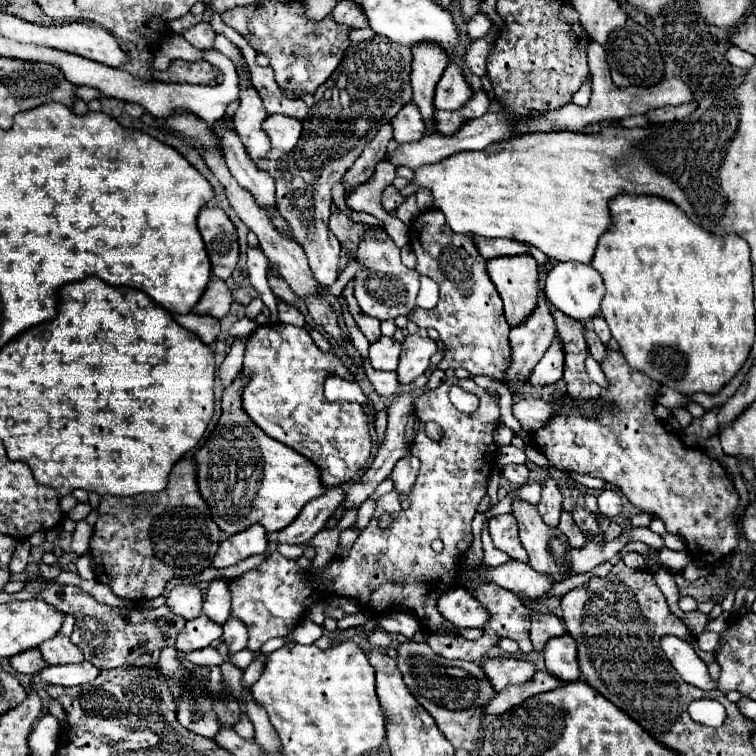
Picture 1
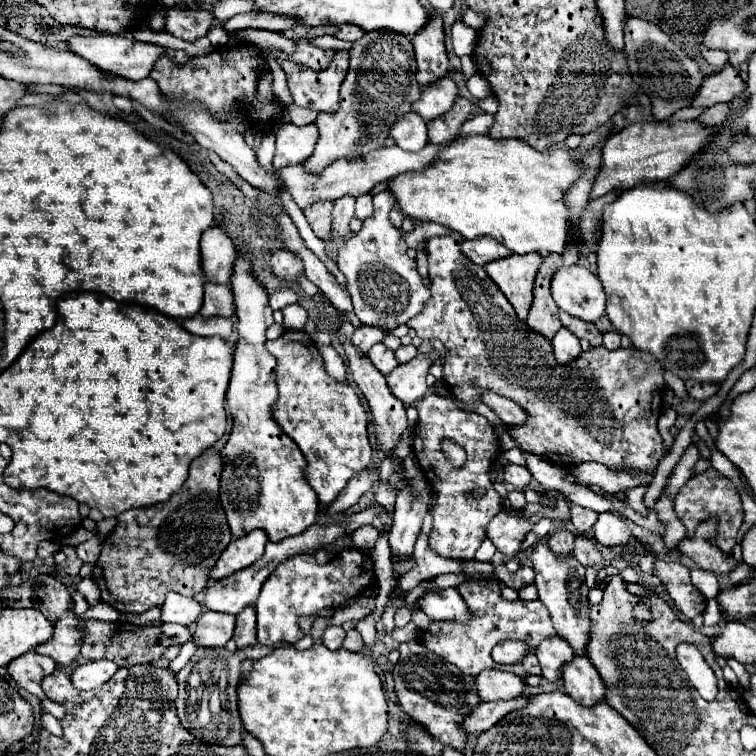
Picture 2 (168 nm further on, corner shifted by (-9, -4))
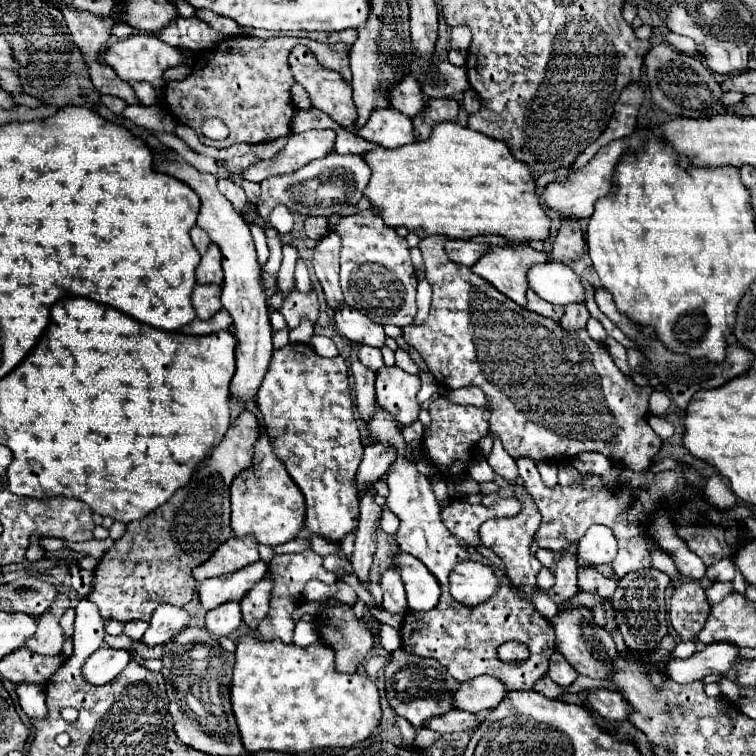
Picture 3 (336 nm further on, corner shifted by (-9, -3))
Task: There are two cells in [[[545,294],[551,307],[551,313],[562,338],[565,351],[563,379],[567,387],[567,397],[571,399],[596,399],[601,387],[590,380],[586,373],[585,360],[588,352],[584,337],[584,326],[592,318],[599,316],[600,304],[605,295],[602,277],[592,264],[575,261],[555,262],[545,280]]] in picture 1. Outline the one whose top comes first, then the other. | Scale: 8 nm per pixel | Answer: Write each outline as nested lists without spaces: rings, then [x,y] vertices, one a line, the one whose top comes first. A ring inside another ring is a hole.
[[[575,261],[555,262],[545,280],[545,294],[550,307],[578,322],[588,323],[599,316],[600,304],[605,295],[602,277],[592,264]]]
[[[551,307],[551,313],[557,328],[557,335],[562,338],[565,351],[563,379],[567,387],[567,397],[571,399],[596,399],[601,387],[590,380],[586,373],[585,360],[588,352],[584,337],[586,323],[571,319]]]

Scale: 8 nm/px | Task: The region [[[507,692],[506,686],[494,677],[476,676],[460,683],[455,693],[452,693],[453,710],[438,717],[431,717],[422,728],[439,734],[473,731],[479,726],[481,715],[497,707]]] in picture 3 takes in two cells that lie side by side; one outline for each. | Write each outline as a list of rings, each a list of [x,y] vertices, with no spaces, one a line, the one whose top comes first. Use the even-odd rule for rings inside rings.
[[[482,675],[460,683],[451,698],[454,710],[459,709],[481,716],[497,707],[507,692],[502,682],[496,681],[494,677]]]
[[[453,709],[438,717],[431,717],[430,721],[427,721],[426,725],[423,725],[422,728],[434,730],[439,734],[454,734],[475,730],[479,726],[480,721],[481,716]]]

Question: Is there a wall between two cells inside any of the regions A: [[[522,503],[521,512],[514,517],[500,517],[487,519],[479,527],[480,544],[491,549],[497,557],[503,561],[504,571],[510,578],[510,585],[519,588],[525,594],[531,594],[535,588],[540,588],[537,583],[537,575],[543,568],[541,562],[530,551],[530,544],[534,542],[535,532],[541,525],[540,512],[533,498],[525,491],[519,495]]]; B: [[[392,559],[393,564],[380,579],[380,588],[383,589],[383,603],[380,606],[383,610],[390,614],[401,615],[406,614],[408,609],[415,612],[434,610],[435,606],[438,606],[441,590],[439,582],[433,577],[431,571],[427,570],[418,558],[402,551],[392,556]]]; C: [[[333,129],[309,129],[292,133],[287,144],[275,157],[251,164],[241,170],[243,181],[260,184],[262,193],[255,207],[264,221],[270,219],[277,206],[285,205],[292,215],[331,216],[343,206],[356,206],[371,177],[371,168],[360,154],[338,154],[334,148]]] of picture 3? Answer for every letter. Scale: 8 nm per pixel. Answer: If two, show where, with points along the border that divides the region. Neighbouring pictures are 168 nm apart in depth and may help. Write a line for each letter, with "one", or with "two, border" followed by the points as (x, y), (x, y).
A: one
B: two, border (394, 564), (402, 581), (408, 608)
C: two, border (334, 150), (322, 158), (306, 163), (290, 173), (270, 176), (259, 183)

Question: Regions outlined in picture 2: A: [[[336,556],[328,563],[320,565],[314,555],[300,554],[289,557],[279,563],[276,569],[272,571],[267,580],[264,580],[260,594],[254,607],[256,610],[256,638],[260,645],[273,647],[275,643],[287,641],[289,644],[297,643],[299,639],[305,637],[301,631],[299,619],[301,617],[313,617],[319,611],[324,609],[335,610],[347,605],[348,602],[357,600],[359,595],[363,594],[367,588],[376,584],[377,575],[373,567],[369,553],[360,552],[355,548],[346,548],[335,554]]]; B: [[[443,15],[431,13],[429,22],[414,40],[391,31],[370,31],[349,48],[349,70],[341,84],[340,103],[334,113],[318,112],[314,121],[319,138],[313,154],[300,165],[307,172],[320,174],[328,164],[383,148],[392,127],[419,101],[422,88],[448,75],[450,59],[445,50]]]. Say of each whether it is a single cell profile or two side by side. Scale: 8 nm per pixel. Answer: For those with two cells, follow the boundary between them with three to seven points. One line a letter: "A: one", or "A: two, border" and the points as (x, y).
A: one
B: two, border (412, 40), (416, 64), (415, 78), (421, 88)

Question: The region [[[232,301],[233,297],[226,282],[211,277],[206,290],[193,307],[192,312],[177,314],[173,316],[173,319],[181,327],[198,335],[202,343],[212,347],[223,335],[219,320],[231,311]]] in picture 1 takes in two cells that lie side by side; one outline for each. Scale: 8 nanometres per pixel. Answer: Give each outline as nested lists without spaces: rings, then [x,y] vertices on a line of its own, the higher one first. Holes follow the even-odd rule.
[[[211,277],[206,290],[202,293],[192,312],[197,315],[210,315],[212,318],[223,319],[231,311],[233,297],[230,288],[222,279]]]
[[[196,313],[177,314],[173,316],[181,327],[194,332],[199,339],[208,346],[213,344],[223,335],[219,319],[212,318],[210,315],[197,315]]]

